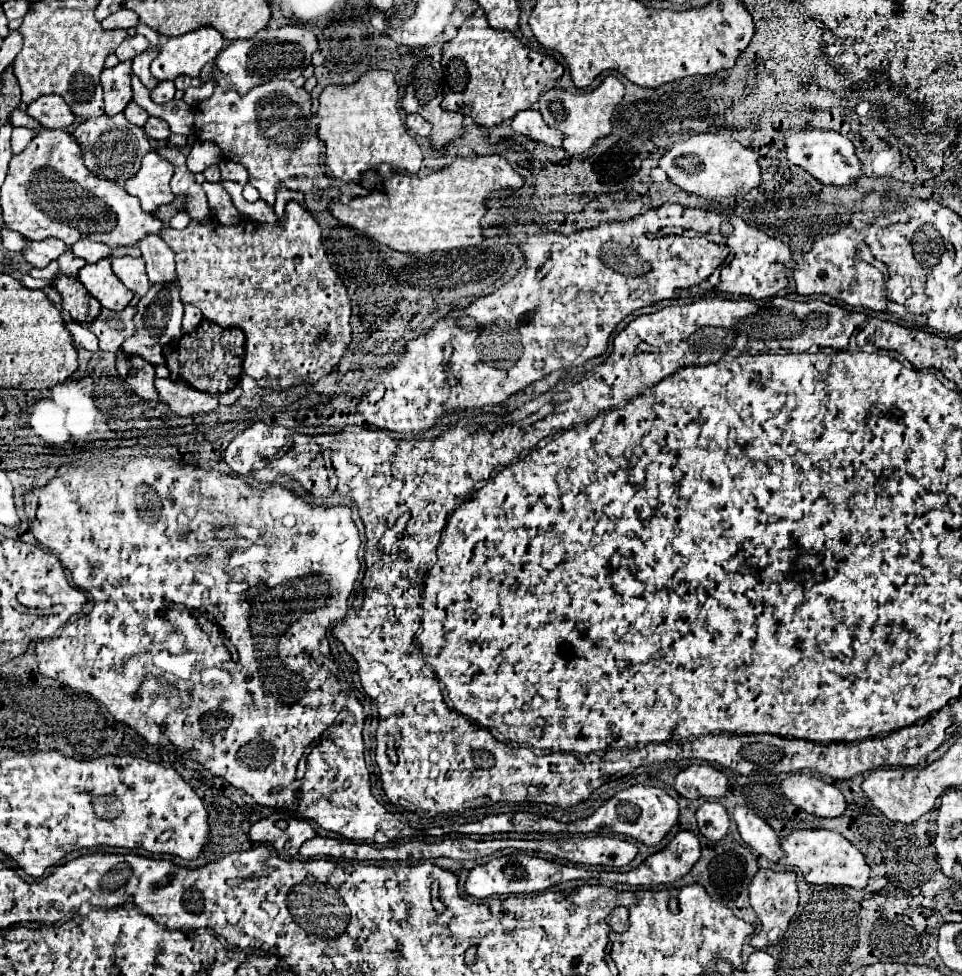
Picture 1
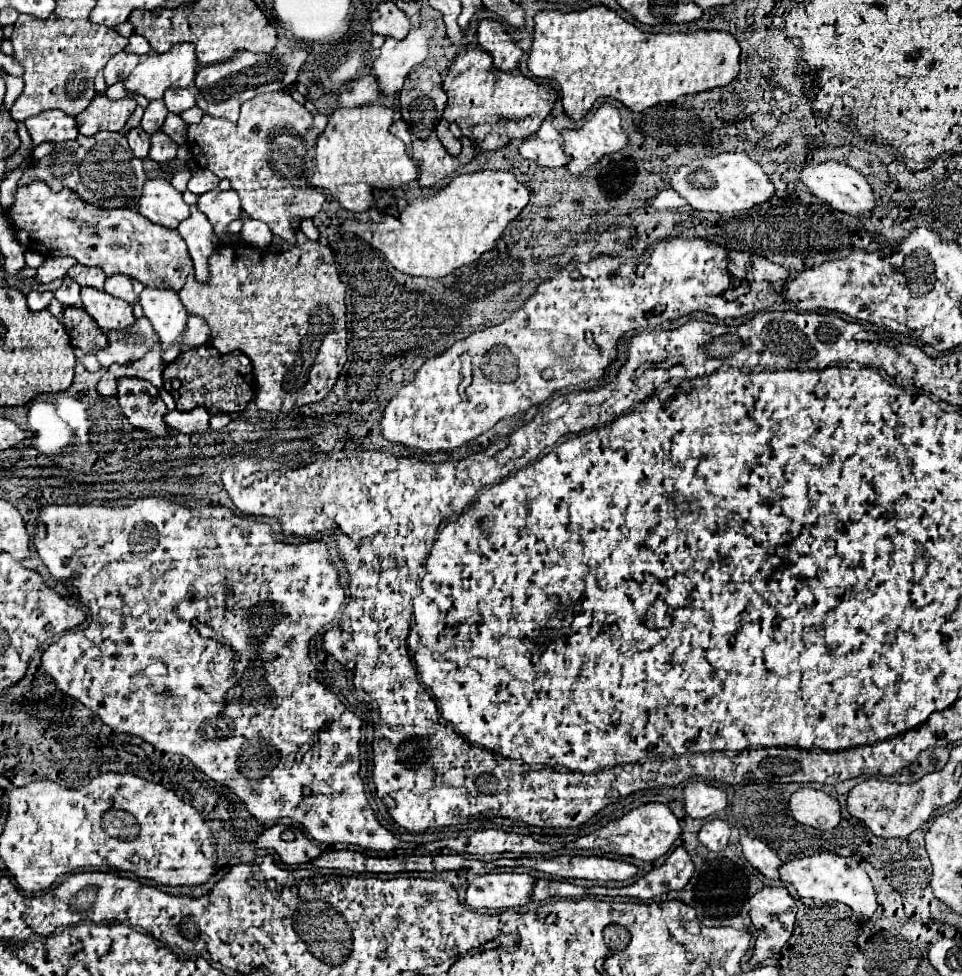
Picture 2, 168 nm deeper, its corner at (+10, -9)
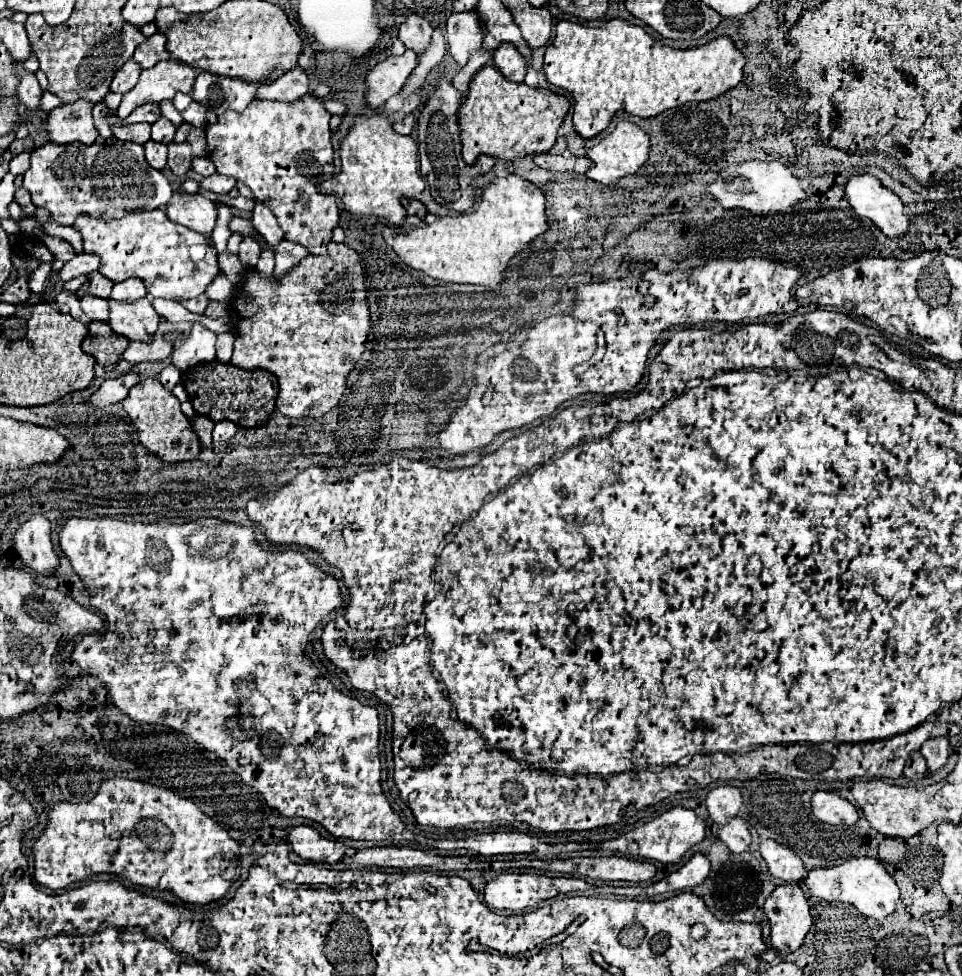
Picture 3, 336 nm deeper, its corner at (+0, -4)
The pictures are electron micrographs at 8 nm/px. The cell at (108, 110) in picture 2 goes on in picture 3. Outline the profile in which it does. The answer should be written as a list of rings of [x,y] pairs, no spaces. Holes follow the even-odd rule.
[[[143,104],[143,106],[139,106],[127,120],[121,120],[121,122],[125,122],[125,124],[131,124],[131,122],[155,124],[155,120],[159,120],[159,116],[161,116],[159,104]]]

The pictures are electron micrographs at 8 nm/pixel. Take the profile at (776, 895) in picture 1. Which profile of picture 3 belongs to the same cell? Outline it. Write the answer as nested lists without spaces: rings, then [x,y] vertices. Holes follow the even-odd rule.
[[[799,884],[777,886],[763,910],[771,922],[771,948],[777,956],[795,952],[811,928],[809,904]]]

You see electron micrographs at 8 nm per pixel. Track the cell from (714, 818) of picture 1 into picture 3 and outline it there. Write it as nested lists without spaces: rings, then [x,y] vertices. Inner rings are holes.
[[[733,818],[729,824],[719,828],[719,838],[729,846],[733,854],[741,854],[751,844],[751,832],[741,818]]]

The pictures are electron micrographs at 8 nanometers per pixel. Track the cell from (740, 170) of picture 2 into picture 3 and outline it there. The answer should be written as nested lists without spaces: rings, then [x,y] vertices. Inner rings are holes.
[[[749,160],[743,164],[731,164],[719,178],[707,186],[707,190],[717,198],[723,208],[743,208],[755,214],[779,214],[791,212],[791,208],[803,200],[807,200],[807,192],[803,190],[799,178],[785,166],[783,162],[759,162]]]

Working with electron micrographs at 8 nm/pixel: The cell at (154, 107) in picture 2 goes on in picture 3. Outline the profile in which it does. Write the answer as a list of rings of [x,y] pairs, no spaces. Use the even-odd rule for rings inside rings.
[[[159,118],[155,124],[153,124],[153,132],[151,132],[151,140],[153,142],[163,142],[163,144],[169,144],[173,142],[175,138],[175,126],[167,120],[167,118]]]

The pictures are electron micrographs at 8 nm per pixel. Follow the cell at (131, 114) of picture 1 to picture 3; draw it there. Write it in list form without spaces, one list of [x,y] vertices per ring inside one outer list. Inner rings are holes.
[[[149,140],[149,142],[145,144],[145,158],[147,158],[147,162],[149,162],[155,170],[167,168],[167,146]]]

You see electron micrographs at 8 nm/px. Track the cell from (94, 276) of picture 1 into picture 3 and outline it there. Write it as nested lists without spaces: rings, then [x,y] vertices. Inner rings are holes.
[[[147,298],[135,302],[109,300],[109,306],[111,306],[109,326],[113,328],[113,332],[129,340],[151,342],[151,336],[159,326],[159,314],[155,312]]]

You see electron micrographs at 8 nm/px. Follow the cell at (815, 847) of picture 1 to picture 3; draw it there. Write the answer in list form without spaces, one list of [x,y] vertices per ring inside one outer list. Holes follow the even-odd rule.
[[[851,858],[835,868],[815,868],[807,874],[805,886],[809,888],[811,896],[829,900],[829,902],[845,902],[853,904],[861,914],[883,920],[895,912],[899,900],[899,888],[893,876],[885,870],[883,862],[877,858]]]

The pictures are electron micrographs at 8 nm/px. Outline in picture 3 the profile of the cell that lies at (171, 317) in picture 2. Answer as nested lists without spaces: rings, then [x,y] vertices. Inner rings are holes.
[[[193,322],[193,330],[185,342],[185,346],[177,348],[171,354],[171,362],[181,372],[181,376],[187,376],[197,366],[209,364],[215,360],[215,334],[203,328],[199,322]]]

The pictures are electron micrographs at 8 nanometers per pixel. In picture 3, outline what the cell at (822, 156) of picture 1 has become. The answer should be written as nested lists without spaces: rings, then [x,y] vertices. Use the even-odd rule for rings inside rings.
[[[851,176],[845,186],[851,208],[869,218],[887,238],[903,238],[911,224],[911,214],[899,196],[887,190],[875,176]]]

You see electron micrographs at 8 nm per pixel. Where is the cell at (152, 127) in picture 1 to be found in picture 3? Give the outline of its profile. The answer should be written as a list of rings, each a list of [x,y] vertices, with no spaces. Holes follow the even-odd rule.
[[[171,142],[169,144],[169,170],[177,176],[183,176],[189,172],[191,168],[191,146],[187,142],[183,144],[177,144],[177,142]]]

